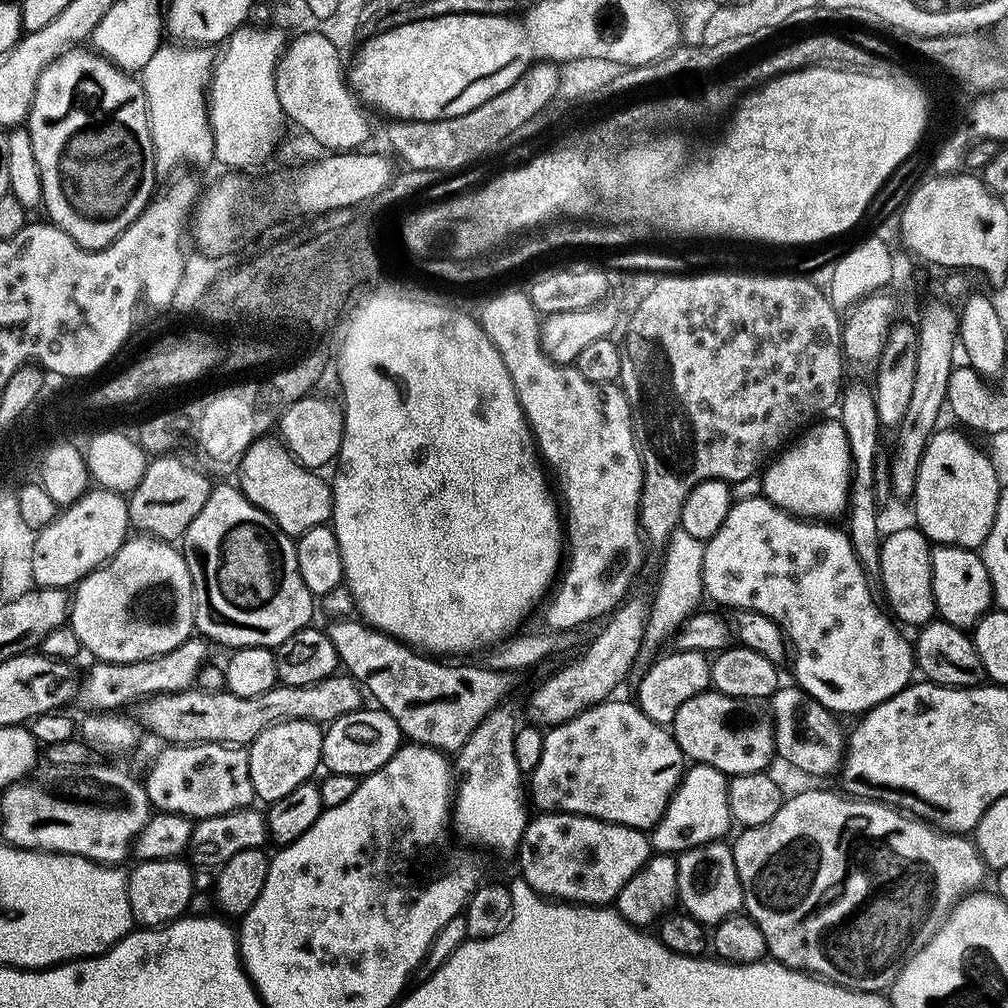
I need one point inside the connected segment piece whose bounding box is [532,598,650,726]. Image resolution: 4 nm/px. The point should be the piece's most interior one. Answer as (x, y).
(605, 664)

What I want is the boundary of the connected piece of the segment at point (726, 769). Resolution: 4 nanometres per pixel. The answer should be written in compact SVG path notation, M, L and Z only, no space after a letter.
M715 690L703 692L678 706L670 731L689 761L713 767L728 778L765 771L776 756L772 718L759 700L739 700Z

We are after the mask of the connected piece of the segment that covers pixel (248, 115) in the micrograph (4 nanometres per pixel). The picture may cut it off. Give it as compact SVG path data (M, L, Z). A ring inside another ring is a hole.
M245 26L234 30L228 36L222 54L215 59L212 71L212 81L209 84L208 95L208 118L211 122L212 133L215 138L215 161L226 166L232 166L234 170L244 170L264 158L270 152L275 151L276 145L281 139L280 130L286 118L281 110L281 103L278 102L276 86L276 66L274 52L262 52L262 40L248 32Z

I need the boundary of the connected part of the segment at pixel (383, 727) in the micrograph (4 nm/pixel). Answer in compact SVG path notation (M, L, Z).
M361 706L354 712L342 714L323 729L320 758L328 772L363 778L386 766L386 762L390 762L390 758L394 758L400 749L402 737L398 722L394 722L386 710L371 707Z

